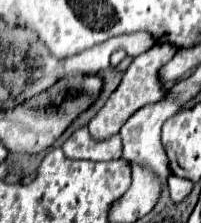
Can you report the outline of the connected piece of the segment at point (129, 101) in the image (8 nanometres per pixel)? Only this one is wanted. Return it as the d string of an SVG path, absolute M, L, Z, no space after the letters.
M156 42L154 47L146 53L134 57L134 61L130 63L130 67L126 69L124 77L122 77L122 83L118 85L118 89L112 93L112 97L104 103L104 107L92 117L88 129L92 133L94 139L108 139L112 135L116 135L122 125L126 123L126 119L138 111L140 107L148 105L148 103L156 103L162 99L162 95L166 93L166 87L158 81L158 69L165 65L176 53L177 47L170 45L170 43L158 43Z

